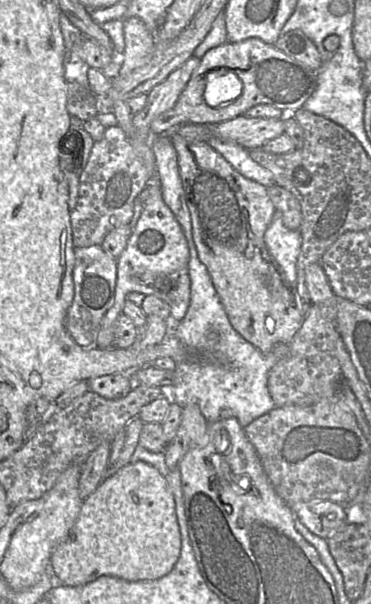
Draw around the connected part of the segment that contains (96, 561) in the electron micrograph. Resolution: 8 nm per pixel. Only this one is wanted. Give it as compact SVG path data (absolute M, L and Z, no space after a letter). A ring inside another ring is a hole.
M138 461L128 463L103 480L95 492L83 501L78 519L52 554L51 566L57 582L72 587L85 585L102 576L131 582L153 581L173 570L180 553L181 533L174 495L166 476L152 465Z

